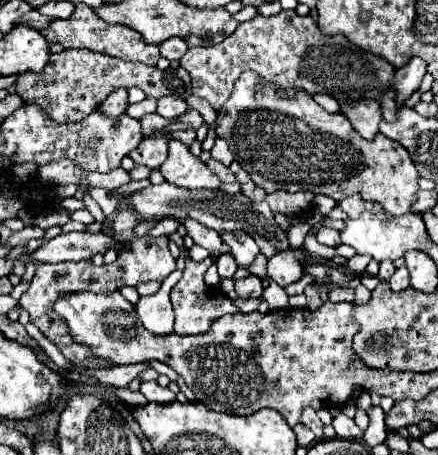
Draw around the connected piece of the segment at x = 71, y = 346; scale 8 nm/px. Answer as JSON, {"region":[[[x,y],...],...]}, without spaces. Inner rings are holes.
{"region":[[[120,207],[114,215],[112,215],[112,233],[116,237],[124,237],[130,241],[130,247],[122,253],[118,253],[118,259],[110,265],[100,265],[94,267],[92,261],[84,259],[84,261],[66,261],[66,263],[42,263],[42,261],[34,261],[36,265],[36,275],[28,287],[28,291],[20,297],[22,307],[30,313],[30,323],[34,323],[54,345],[60,347],[62,355],[84,369],[110,369],[112,365],[96,365],[98,357],[92,353],[92,349],[88,349],[88,345],[80,345],[76,341],[72,341],[72,337],[68,335],[68,323],[52,309],[56,297],[60,297],[60,293],[78,293],[78,291],[92,291],[92,293],[114,293],[124,285],[138,285],[138,283],[146,283],[146,281],[164,281],[174,269],[176,269],[176,261],[170,255],[168,249],[168,237],[137,237],[134,234],[136,227],[136,213],[128,207]]]}

